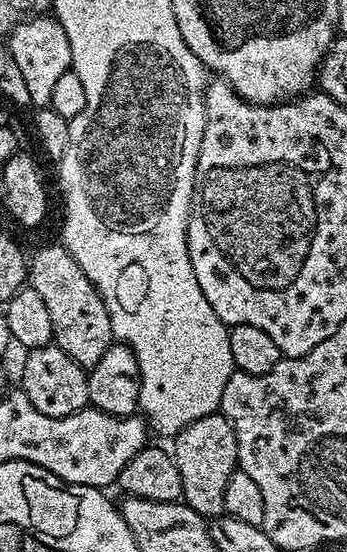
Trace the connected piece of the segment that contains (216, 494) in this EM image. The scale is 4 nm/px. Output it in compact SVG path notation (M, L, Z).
M219 413L198 417L198 421L186 425L180 434L175 436L174 443L174 458L184 490L183 502L205 517L219 517L225 514L226 481L230 481L232 472L238 467L238 441L232 422Z

